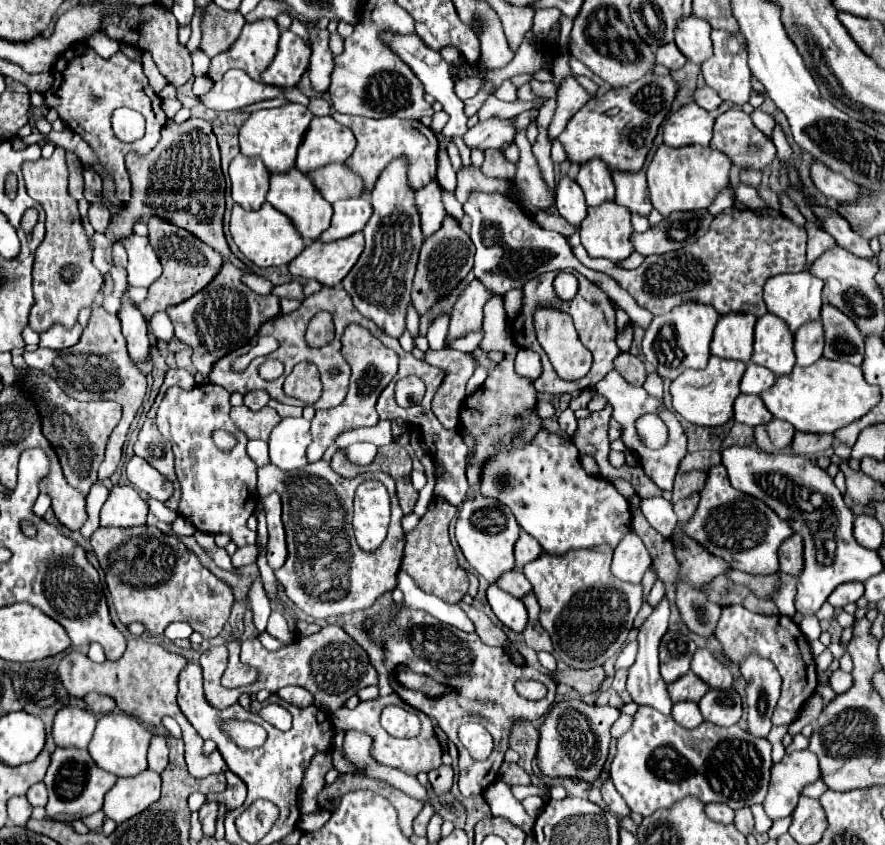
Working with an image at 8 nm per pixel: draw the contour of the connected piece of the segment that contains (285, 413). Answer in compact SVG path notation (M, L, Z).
M271 399L268 402L268 406L274 407L277 413L281 418L285 417L301 417L303 408L299 406L292 406L292 405L286 405L282 404L276 400Z

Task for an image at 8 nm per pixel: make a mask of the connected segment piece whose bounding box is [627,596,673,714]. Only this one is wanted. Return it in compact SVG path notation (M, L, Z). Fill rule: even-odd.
M667 596L661 598L661 602L653 608L651 616L643 622L643 626L639 628L639 652L637 652L637 660L635 664L629 668L629 676L627 676L627 692L631 694L631 698L639 704L651 706L663 714L671 714L671 698L667 694L667 684L665 680L661 680L661 672L659 672L659 642L661 636L667 632L667 620L669 620L669 600Z

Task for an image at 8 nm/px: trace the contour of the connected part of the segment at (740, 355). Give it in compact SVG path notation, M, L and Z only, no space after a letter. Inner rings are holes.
M725 314L719 322L711 340L711 354L729 360L749 362L753 352L753 326L755 316L749 314Z

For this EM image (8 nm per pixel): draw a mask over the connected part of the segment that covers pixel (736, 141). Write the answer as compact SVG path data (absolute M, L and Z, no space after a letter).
M727 110L725 114L721 114L715 120L715 128L713 128L713 140L711 140L711 148L721 150L723 154L729 156L729 160L739 166L741 170L765 170L767 166L771 166L771 162L775 160L775 144L771 142L771 138L767 138L749 118L749 114L745 114L743 110Z

